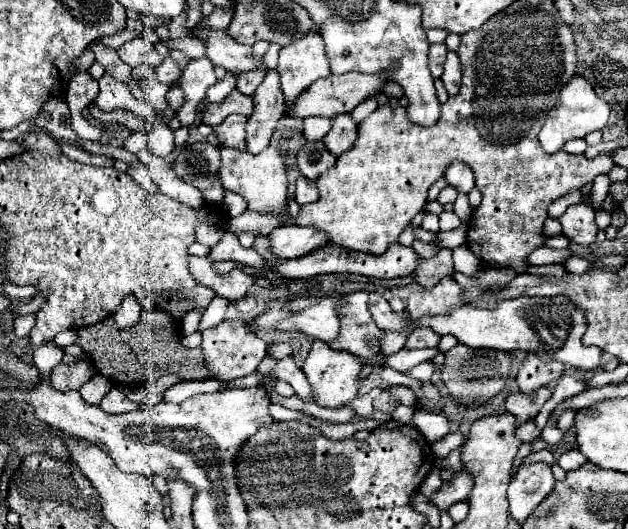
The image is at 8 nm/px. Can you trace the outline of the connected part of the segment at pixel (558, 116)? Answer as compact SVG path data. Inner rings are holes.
M573 76L563 86L563 90L559 94L557 106L549 112L545 124L543 124L541 132L539 132L539 142L541 142L541 146L543 146L545 152L553 154L553 152L561 150L567 140L571 140L571 138L583 138L585 134L589 134L593 130L601 130L607 124L607 118L609 118L609 104L595 94L593 86L585 78Z

